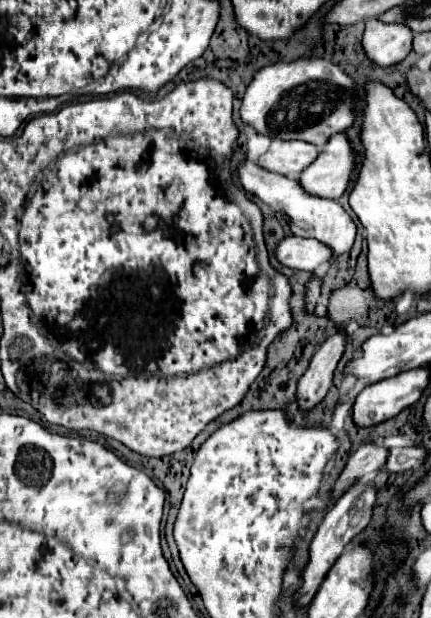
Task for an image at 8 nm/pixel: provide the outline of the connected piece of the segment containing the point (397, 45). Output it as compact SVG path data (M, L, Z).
M379 18L367 22L363 48L377 66L393 66L401 62L413 46L413 32L405 24L387 24Z

